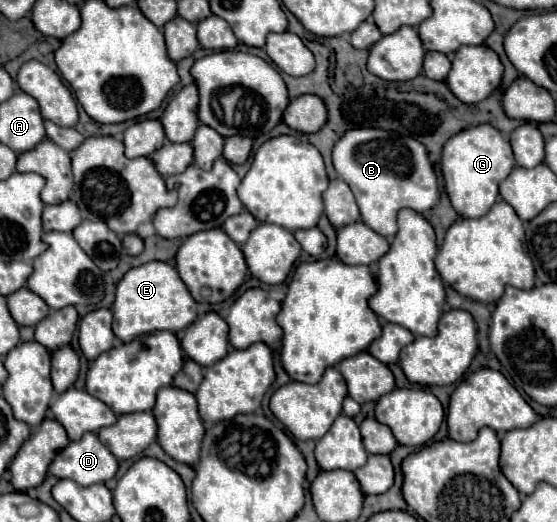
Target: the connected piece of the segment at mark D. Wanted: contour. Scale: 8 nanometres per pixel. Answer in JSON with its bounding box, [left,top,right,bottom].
[49,433,119,487]

